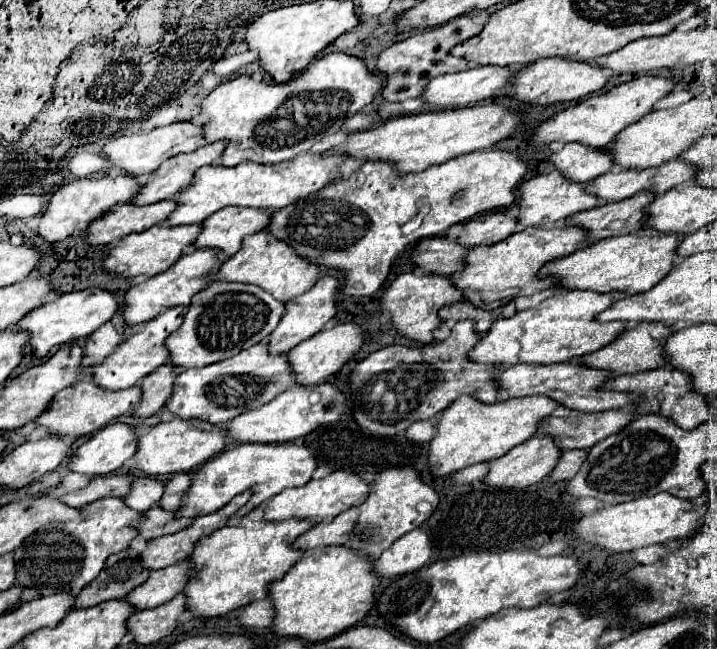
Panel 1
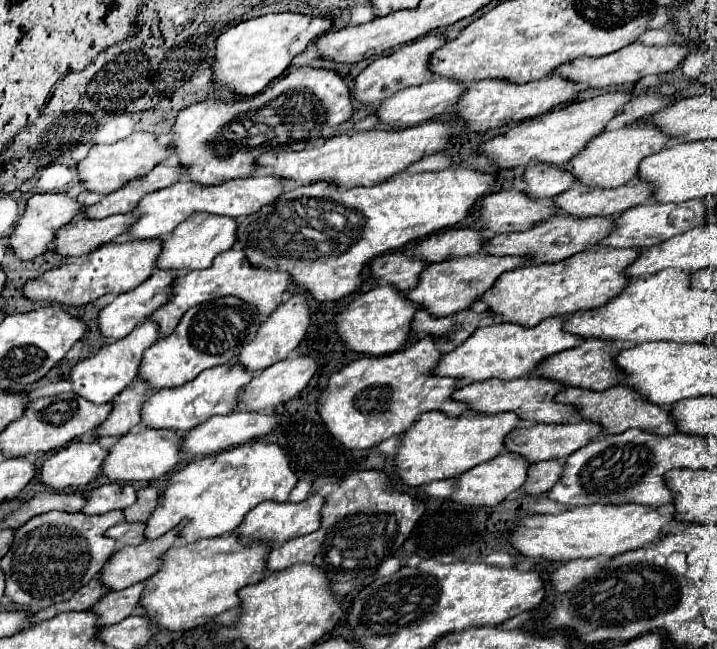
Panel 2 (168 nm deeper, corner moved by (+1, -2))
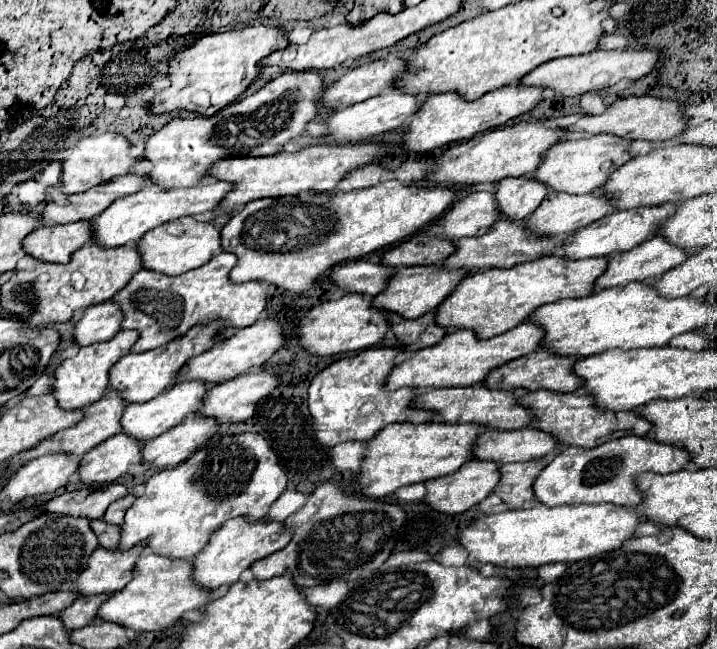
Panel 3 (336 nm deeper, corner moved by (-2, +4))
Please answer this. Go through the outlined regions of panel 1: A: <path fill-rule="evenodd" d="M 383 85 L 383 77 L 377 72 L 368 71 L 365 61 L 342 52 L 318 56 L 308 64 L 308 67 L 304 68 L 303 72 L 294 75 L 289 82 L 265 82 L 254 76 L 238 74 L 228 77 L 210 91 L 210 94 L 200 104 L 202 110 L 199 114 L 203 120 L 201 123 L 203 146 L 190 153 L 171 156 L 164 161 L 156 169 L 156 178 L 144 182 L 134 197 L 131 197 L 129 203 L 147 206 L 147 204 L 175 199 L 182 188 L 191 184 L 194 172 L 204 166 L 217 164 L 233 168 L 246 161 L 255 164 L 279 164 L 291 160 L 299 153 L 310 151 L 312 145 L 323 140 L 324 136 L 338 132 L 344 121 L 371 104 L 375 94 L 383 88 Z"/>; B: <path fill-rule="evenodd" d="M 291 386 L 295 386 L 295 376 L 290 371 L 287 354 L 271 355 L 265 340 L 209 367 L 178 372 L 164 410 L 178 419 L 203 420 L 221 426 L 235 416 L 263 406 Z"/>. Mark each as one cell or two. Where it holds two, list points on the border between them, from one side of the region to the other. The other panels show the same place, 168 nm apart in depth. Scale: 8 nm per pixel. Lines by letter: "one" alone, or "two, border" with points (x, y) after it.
A: two, border (204, 144), (218, 140), (222, 140), (225, 143), (216, 163)
B: one

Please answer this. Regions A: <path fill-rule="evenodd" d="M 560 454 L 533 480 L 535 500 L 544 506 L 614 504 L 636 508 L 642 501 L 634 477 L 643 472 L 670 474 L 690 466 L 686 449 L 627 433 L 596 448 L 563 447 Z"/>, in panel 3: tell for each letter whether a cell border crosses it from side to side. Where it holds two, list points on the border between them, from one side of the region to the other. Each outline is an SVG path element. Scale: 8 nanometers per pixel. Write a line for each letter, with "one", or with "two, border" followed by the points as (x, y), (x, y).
A: one

